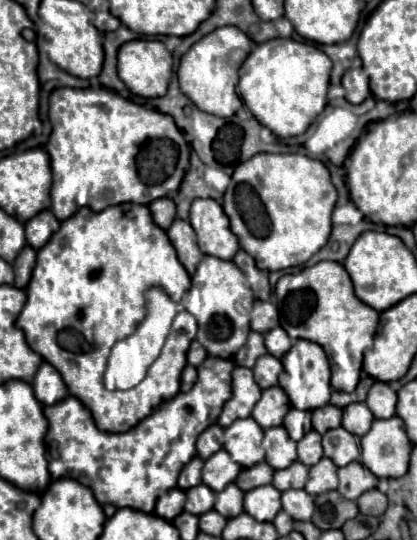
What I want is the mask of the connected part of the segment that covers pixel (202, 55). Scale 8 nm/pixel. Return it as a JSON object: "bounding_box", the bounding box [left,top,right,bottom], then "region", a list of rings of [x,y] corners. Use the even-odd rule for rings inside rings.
{"bounding_box":[178,26,250,118],"region":[[[222,26],[216,28],[212,34],[204,36],[198,40],[180,60],[178,68],[178,82],[180,90],[196,104],[198,110],[220,116],[220,118],[230,118],[238,112],[242,106],[242,100],[236,94],[236,84],[238,84],[238,66],[230,64],[230,54],[234,50],[250,52],[250,38],[238,30],[236,26]]]}

